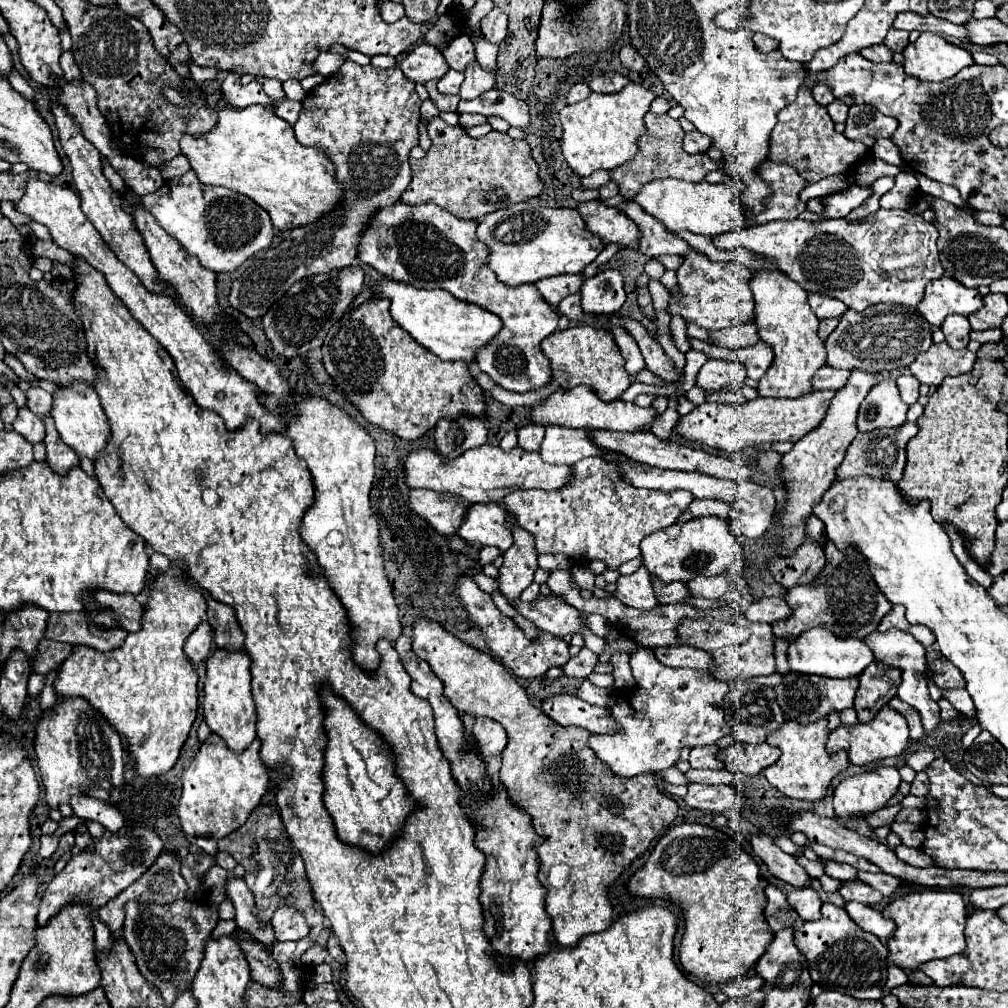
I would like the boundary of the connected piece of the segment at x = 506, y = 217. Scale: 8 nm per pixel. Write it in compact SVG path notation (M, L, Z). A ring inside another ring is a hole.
M516 203L486 215L478 225L478 237L490 247L492 253L488 265L500 281L506 285L538 281L538 291L552 307L556 307L564 297L580 291L584 283L584 267L590 265L606 247L598 235L586 229L586 223L576 209L534 207L530 203Z

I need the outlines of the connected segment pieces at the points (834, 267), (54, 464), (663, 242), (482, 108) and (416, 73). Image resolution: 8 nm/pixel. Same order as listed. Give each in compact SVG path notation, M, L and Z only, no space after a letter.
M880 209L866 220L850 223L846 219L826 221L770 221L756 227L726 231L712 237L718 249L750 249L772 259L776 267L802 289L824 293L844 301L854 311L864 311L876 303L916 307L924 297L924 287L944 275L936 249L938 231L920 215L902 209Z
M44 417L44 427L46 427L46 437L44 437L44 445L46 445L46 461L48 465L64 475L70 467L78 465L78 455L74 453L74 449L70 449L66 443L62 443L62 439L58 437L56 429L54 429L54 421L52 417Z
M626 201L618 209L622 209L628 217L632 217L632 221L640 227L640 239L642 239L642 241L638 241L640 253L644 253L648 257L660 257L666 253L674 253L674 255L684 257L690 251L694 251L684 239L666 231L666 227L656 217L646 213L634 201Z
M490 89L482 93L478 99L470 99L470 101L462 99L458 105L458 113L480 113L486 117L496 115L520 129L530 123L528 105L524 105L524 101L516 99L514 95L502 89Z
M418 45L412 53L408 53L398 63L398 67L414 83L426 83L430 79L440 79L448 71L448 65L440 49L432 45Z

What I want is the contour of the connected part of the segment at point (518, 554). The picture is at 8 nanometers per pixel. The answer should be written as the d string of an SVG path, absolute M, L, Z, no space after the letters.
M514 525L514 545L504 553L504 563L500 567L500 591L508 601L520 599L520 593L534 581L538 569L534 553L534 537Z

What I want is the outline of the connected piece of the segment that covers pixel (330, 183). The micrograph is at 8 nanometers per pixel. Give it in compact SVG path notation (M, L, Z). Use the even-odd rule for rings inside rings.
M250 105L242 111L220 109L218 125L206 137L182 137L182 155L188 157L194 173L206 185L220 185L238 191L252 201L256 201L264 211L268 211L276 231L290 231L320 221L330 215L342 203L344 189L336 181L336 167L326 157L322 149L300 145L294 137L292 125L268 111L264 105Z

